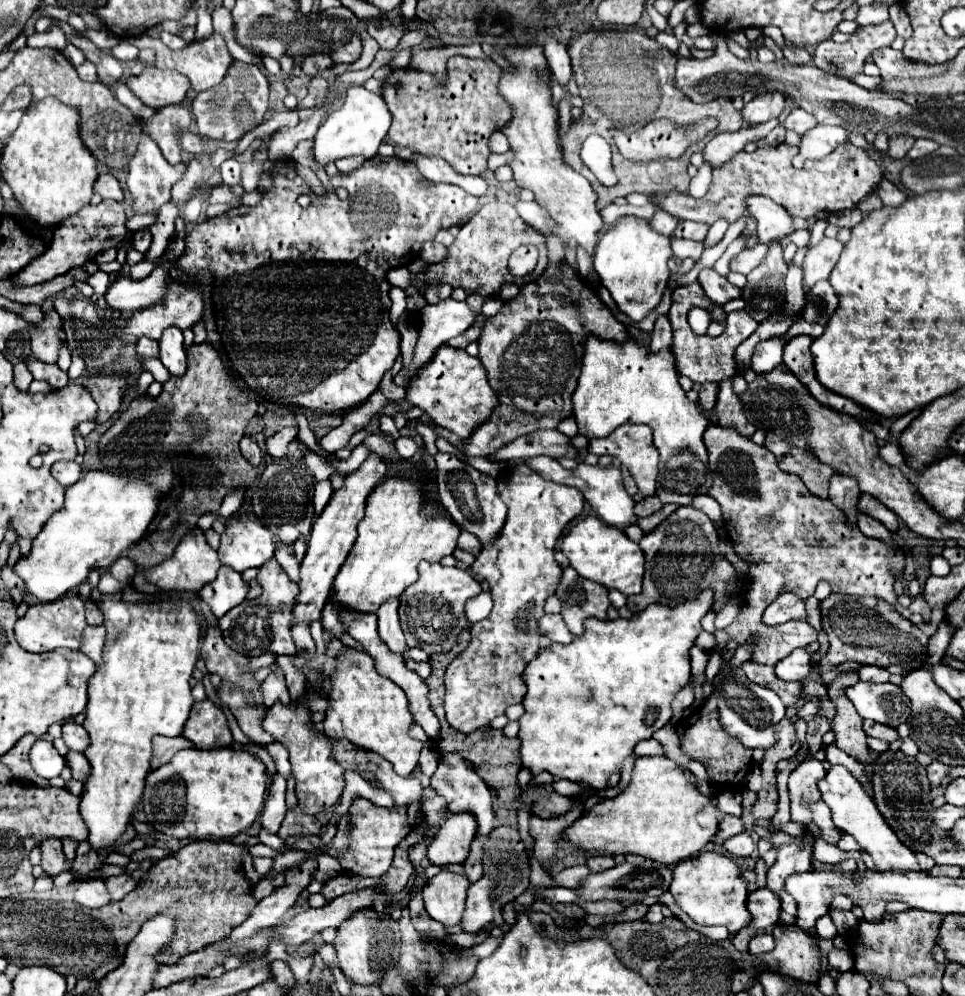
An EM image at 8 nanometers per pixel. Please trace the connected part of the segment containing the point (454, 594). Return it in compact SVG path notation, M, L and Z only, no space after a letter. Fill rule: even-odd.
M420 562L418 566L420 578L416 584L408 586L404 594L400 596L400 626L406 636L408 648L420 646L426 654L434 652L450 652L456 644L456 636L470 626L464 604L482 592L482 586L468 570L462 568L448 568L440 564L428 564Z

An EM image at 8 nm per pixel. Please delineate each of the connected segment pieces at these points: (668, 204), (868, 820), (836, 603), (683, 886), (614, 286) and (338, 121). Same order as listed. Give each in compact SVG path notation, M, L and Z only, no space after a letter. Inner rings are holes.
M790 144L764 146L752 154L740 152L736 154L736 158L732 158L732 162L728 162L728 166L714 170L712 184L704 198L696 200L688 194L670 192L658 194L654 202L676 218L694 220L708 226L712 226L720 218L728 220L730 224L740 218L746 218L746 228L742 230L742 236L746 240L746 248L754 248L758 244L757 221L746 206L748 196L768 196L776 204L784 206L792 216L810 218L816 212L840 212L854 208L864 196L868 196L878 186L882 178L880 168L874 164L874 160L868 158L866 150L856 148L852 144L840 146L840 150L834 150L828 158L806 160L802 168L792 166L792 158L796 154L798 146Z
M832 766L826 776L818 782L818 790L822 794L822 800L832 810L832 822L836 828L850 834L864 852L868 852L874 858L874 864L878 872L916 872L920 870L920 864L916 860L916 854L904 846L892 828L884 824L882 814L876 810L874 800L864 792L860 782L844 768L844 766Z
M832 592L826 600L820 602L820 614L822 614L822 628L828 634L830 642L828 652L820 660L822 668L836 668L838 664L848 660L878 668L888 668L892 664L904 664L904 662L918 662L920 668L924 666L922 658L926 654L926 642L936 632L934 624L914 626L910 620L902 618L892 606L888 606L880 598L848 600L846 594Z
M702 852L696 858L682 860L674 866L674 880L668 890L674 896L676 904L696 924L722 924L730 930L730 934L736 934L748 924L748 910L744 908L748 884L740 878L740 868L728 856L722 856L718 852Z
M624 216L616 228L604 234L598 242L594 254L594 270L600 276L600 284L608 288L614 302L620 306L620 312L626 314L632 322L642 322L662 300L666 290L670 270L666 266L668 258L672 256L668 236L654 232L648 222Z
M348 86L344 106L332 112L314 136L314 146L312 146L314 162L320 168L326 168L330 162L336 162L348 156L364 156L364 158L376 156L380 142L388 134L390 118L392 114L382 96L372 94L364 86Z

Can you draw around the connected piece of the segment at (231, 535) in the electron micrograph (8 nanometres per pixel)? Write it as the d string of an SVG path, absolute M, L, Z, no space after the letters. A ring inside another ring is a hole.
M230 520L218 548L220 562L244 572L248 568L260 568L274 556L276 540L256 520Z

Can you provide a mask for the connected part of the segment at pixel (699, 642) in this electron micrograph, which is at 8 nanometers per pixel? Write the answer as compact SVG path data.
M708 632L698 634L698 638L696 638L696 642L694 642L694 644L696 644L698 648L706 650L706 652L716 650L716 638L714 638L714 634L708 634Z

